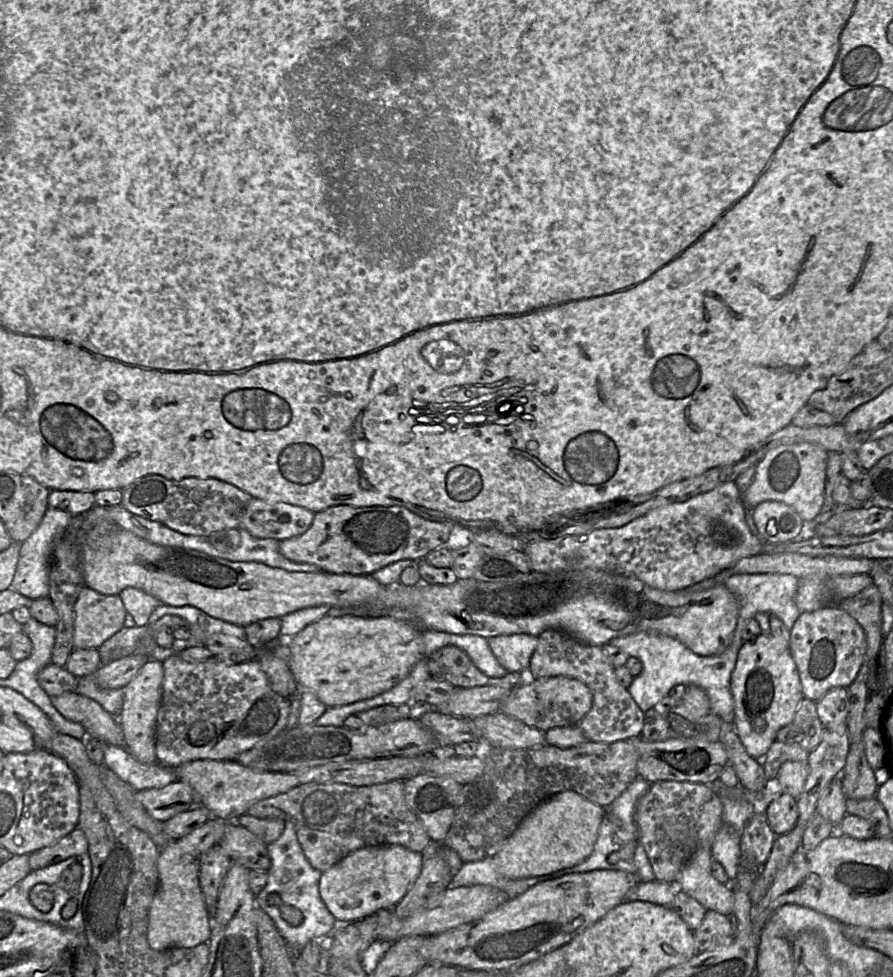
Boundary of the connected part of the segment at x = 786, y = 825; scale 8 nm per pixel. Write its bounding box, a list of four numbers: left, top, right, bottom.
[764,792,798,836]

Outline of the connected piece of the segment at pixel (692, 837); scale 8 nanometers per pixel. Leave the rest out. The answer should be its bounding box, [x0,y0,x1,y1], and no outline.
[635,781,722,884]

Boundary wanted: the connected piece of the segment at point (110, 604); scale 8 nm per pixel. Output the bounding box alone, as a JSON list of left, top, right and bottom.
[74,586,126,649]

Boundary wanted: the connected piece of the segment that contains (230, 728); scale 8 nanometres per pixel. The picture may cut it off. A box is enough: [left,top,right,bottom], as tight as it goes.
[155,653,290,766]

